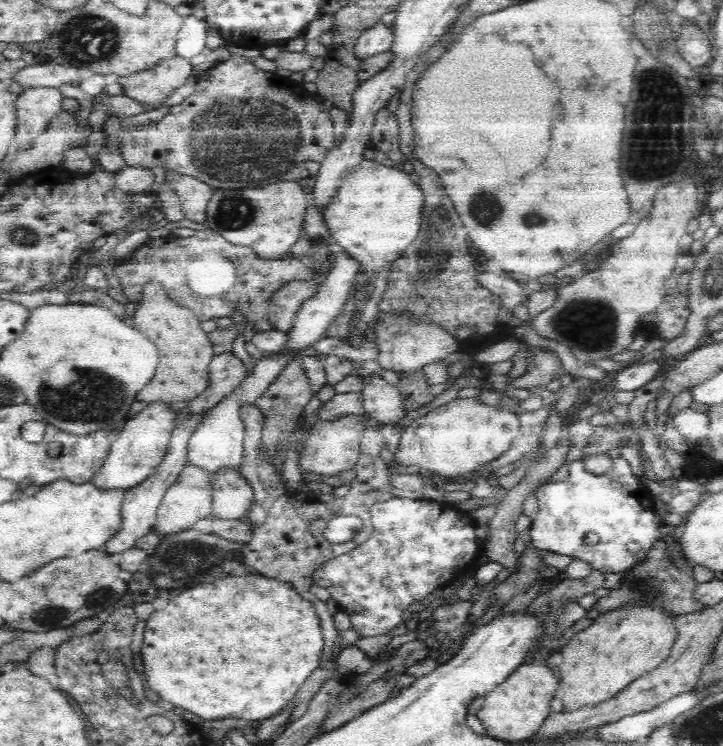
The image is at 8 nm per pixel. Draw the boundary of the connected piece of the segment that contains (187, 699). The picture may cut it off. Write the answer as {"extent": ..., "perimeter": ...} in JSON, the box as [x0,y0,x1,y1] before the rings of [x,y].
{"extent":[141,574,326,721],"perimeter":[[[226,574],[226,576],[222,576],[222,578],[214,580],[214,582],[208,582],[204,586],[198,586],[198,588],[192,588],[188,592],[182,592],[180,596],[174,596],[164,610],[154,612],[150,616],[148,626],[145,626],[141,658],[142,660],[146,658],[142,662],[142,666],[146,677],[150,679],[150,688],[154,689],[156,695],[167,705],[184,706],[184,708],[192,710],[197,719],[212,720],[216,719],[216,716],[232,716],[232,718],[260,721],[278,714],[290,700],[294,701],[296,694],[302,688],[302,684],[306,682],[306,678],[310,678],[310,674],[320,666],[324,644],[326,644],[324,632],[322,632],[320,618],[316,614],[312,599],[302,596],[292,583],[269,578],[269,576],[264,576],[264,574],[248,574],[248,576]]]}

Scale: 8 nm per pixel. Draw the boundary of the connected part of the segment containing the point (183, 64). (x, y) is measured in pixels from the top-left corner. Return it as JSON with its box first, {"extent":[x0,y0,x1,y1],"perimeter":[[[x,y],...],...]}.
{"extent":[119,56,191,101],"perimeter":[[[164,56],[150,67],[119,77],[125,96],[140,101],[159,101],[180,88],[191,76],[191,60],[180,56]]]}

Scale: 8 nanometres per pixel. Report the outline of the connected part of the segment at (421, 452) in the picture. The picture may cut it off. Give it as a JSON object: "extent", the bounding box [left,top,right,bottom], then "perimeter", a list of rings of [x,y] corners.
{"extent":[392,396,519,476],"perimeter":[[[456,396],[454,400],[414,419],[408,427],[403,429],[392,460],[394,460],[394,466],[419,466],[421,470],[444,476],[464,475],[466,472],[473,472],[476,465],[488,462],[508,450],[517,438],[519,424],[518,412],[511,412],[506,406],[482,402],[476,396],[468,396],[468,398]]]}

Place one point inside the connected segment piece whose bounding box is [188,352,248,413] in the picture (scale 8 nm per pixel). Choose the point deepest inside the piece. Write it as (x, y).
(226, 372)

